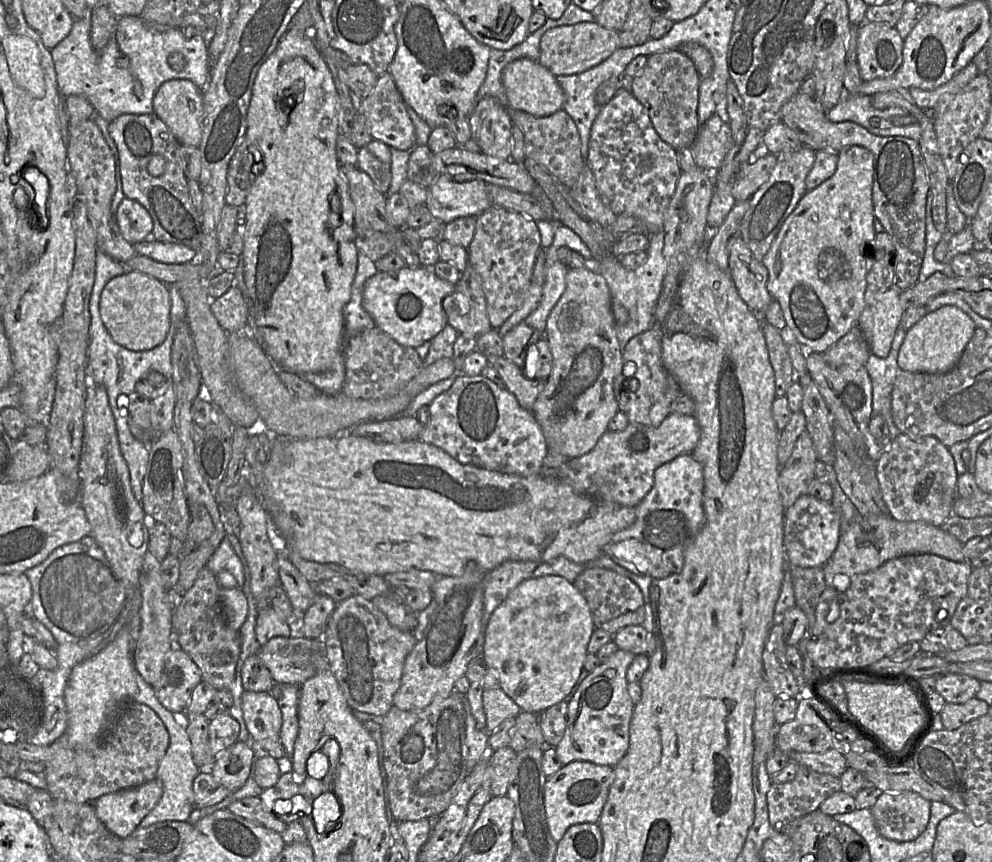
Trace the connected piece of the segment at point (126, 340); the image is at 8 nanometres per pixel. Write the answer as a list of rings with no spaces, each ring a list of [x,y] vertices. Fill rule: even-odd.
[[[128,270],[105,285],[101,294],[100,312],[115,342],[135,351],[152,349],[165,340],[170,329],[169,286],[148,274]]]

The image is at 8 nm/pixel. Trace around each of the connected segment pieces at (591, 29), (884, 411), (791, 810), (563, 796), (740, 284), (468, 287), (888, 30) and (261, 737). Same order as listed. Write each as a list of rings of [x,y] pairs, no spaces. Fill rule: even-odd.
[[[596,21],[550,28],[541,37],[538,62],[555,76],[582,73],[601,63],[619,48],[618,32]]]
[[[898,327],[888,356],[880,358],[871,353],[865,364],[872,383],[872,414],[879,414],[884,418],[891,440],[901,433],[893,420],[891,401],[894,382],[900,370],[898,354],[905,334],[906,331]]]
[[[797,763],[797,773],[792,781],[772,783],[770,786],[767,793],[769,822],[776,831],[782,831],[782,828],[789,822],[818,810],[828,797],[839,791],[841,791],[839,777],[816,772],[805,765]]]
[[[573,761],[547,777],[544,789],[546,818],[550,834],[557,844],[570,826],[599,822],[614,777],[614,767],[588,761]]]
[[[736,233],[729,240],[730,256],[728,271],[747,306],[760,317],[773,301],[767,289],[768,270],[757,260],[748,246]]]
[[[469,264],[455,284],[455,292],[447,296],[442,305],[447,314],[447,323],[459,334],[479,337],[493,329],[481,277]]]
[[[865,21],[857,29],[857,64],[863,82],[892,75],[902,64],[904,40],[895,27]]]
[[[244,690],[242,712],[248,733],[257,745],[266,739],[280,739],[282,713],[270,692]]]

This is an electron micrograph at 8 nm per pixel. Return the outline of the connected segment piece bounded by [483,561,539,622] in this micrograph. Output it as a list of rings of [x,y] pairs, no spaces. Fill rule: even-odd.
[[[505,561],[488,572],[483,581],[483,618],[488,622],[493,611],[523,581],[532,578],[539,563],[534,561]]]

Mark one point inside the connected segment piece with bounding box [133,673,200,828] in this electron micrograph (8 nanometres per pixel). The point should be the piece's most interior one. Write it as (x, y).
(177, 770)

